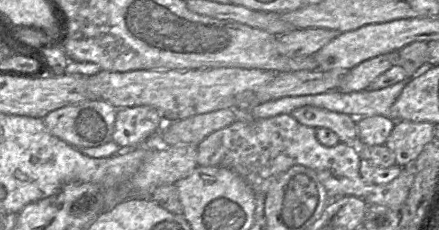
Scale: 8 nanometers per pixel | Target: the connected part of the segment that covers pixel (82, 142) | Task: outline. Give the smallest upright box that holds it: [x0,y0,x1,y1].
[43,100,117,149]

